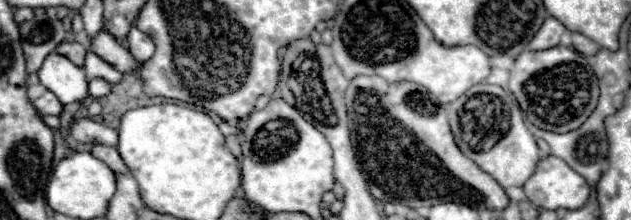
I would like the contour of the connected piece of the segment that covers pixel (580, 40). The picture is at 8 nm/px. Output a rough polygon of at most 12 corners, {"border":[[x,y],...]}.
{"border":[[573,34],[573,48],[585,56],[601,50],[583,34]]}

